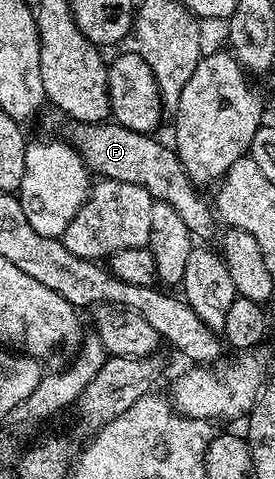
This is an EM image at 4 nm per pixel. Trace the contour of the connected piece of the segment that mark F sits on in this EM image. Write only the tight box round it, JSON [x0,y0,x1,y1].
[69,120,217,240]

